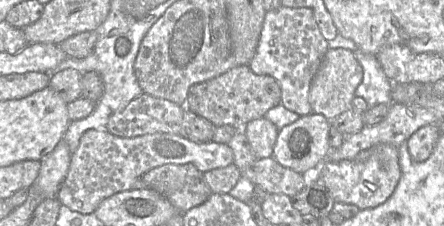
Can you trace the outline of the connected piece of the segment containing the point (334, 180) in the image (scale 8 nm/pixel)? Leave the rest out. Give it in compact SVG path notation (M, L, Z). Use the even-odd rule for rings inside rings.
M378 144L360 152L353 160L325 160L302 175L308 181L321 181L337 203L353 204L360 210L375 208L389 199L399 183L399 150L390 144Z

